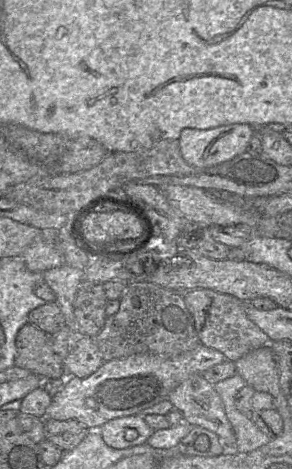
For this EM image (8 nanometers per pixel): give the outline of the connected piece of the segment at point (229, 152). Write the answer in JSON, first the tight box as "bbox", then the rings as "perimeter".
{"bbox":[178,124,258,168],"perimeter":[[[229,124],[209,129],[184,128],[178,138],[183,159],[191,166],[209,168],[246,152],[252,136],[258,132],[249,124]]]}

